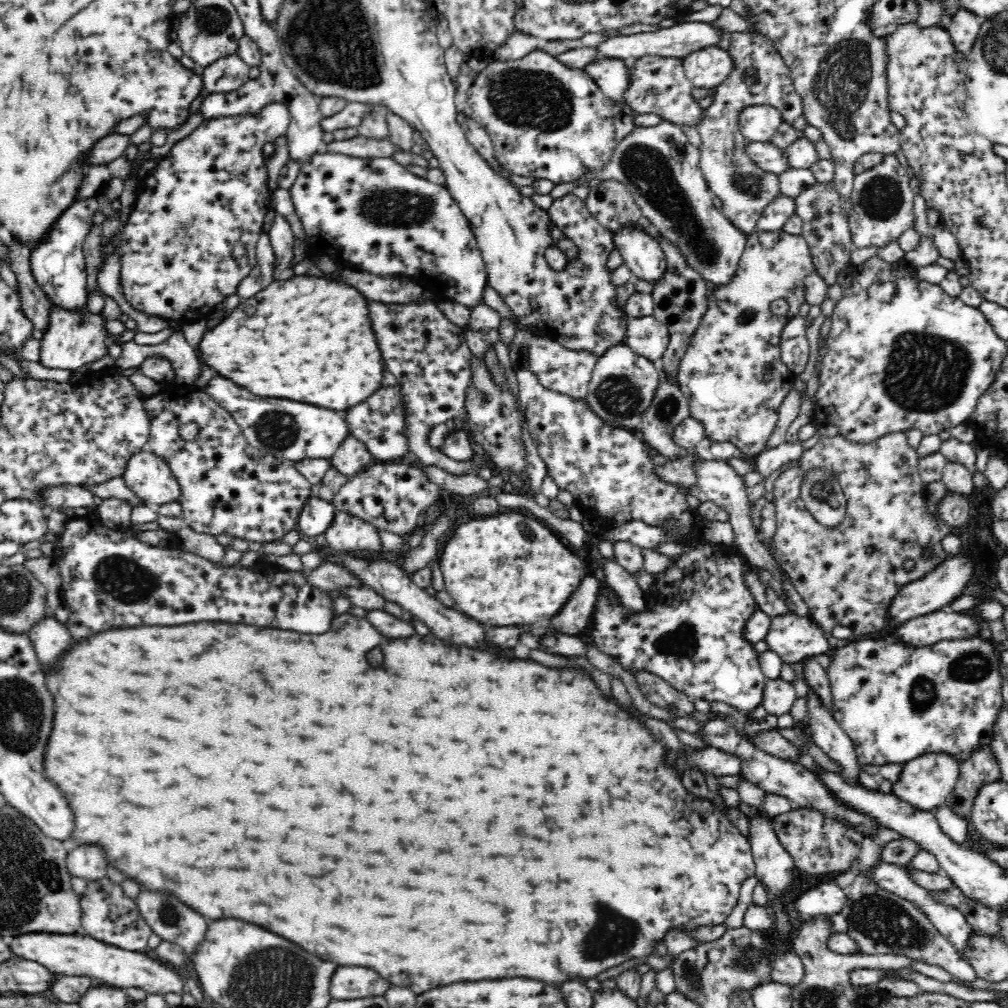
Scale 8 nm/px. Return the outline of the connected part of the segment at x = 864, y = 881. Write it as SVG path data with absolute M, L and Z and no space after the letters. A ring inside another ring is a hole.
M862 869L846 890L846 905L838 914L828 915L836 934L852 938L865 954L896 954L910 961L919 961L942 967L956 982L974 982L977 979L973 967L938 931L932 921L912 901L882 889Z

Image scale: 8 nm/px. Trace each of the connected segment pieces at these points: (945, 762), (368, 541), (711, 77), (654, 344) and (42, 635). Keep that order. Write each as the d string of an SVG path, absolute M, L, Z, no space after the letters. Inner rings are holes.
M928 753L910 762L902 764L902 771L899 779L892 784L892 793L908 804L923 811L933 811L944 806L946 797L954 790L959 771L960 763L952 754Z
M336 512L334 520L324 532L327 550L349 554L358 550L382 552L382 543L377 528L369 522L346 512Z
M718 45L710 46L682 58L686 78L693 87L714 90L732 72L732 57Z
M652 314L630 317L627 322L625 343L636 353L659 362L669 343L669 332L664 323Z
M45 616L40 622L36 622L30 628L28 635L44 672L54 670L60 656L68 652L72 646L70 642L72 636L68 632L67 625L60 623L54 617Z

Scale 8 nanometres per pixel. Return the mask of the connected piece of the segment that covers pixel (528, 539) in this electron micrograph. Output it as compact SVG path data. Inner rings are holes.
M512 512L460 524L438 560L456 610L478 622L512 626L550 620L562 610L585 575L582 560L570 550L534 518Z

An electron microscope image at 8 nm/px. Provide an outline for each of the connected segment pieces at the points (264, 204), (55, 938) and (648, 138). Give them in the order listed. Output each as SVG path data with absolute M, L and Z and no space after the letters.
M281 103L268 104L257 116L239 115L222 118L204 119L194 130L190 131L181 141L175 142L170 152L160 158L155 169L141 181L138 181L136 197L131 205L131 211L126 224L119 232L105 242L102 249L102 262L108 255L120 256L120 286L124 298L132 308L146 314L154 314L171 321L172 324L180 324L201 317L209 317L212 312L219 309L220 304L227 296L237 294L239 282L242 282L248 273L256 266L256 248L258 239L261 237L264 226L264 218L268 211L273 209L271 188L268 186L267 164L264 157L263 146L273 142L279 136L285 136L290 122L290 112Z
M48 932L26 933L10 939L9 948L16 957L32 960L48 968L57 976L88 977L102 980L110 987L127 990L138 987L147 994L166 995L170 993L182 996L184 980L177 972L166 968L148 952L131 952L118 946L105 944L85 934L51 934Z
M661 121L656 126L636 126L614 147L607 165L600 169L600 180L620 181L632 195L638 210L659 233L686 259L687 265L701 274L712 286L725 285L734 276L740 257L744 253L748 235L740 231L720 208L714 207L714 195L707 186L699 160L701 154L686 136L685 131L670 121Z

